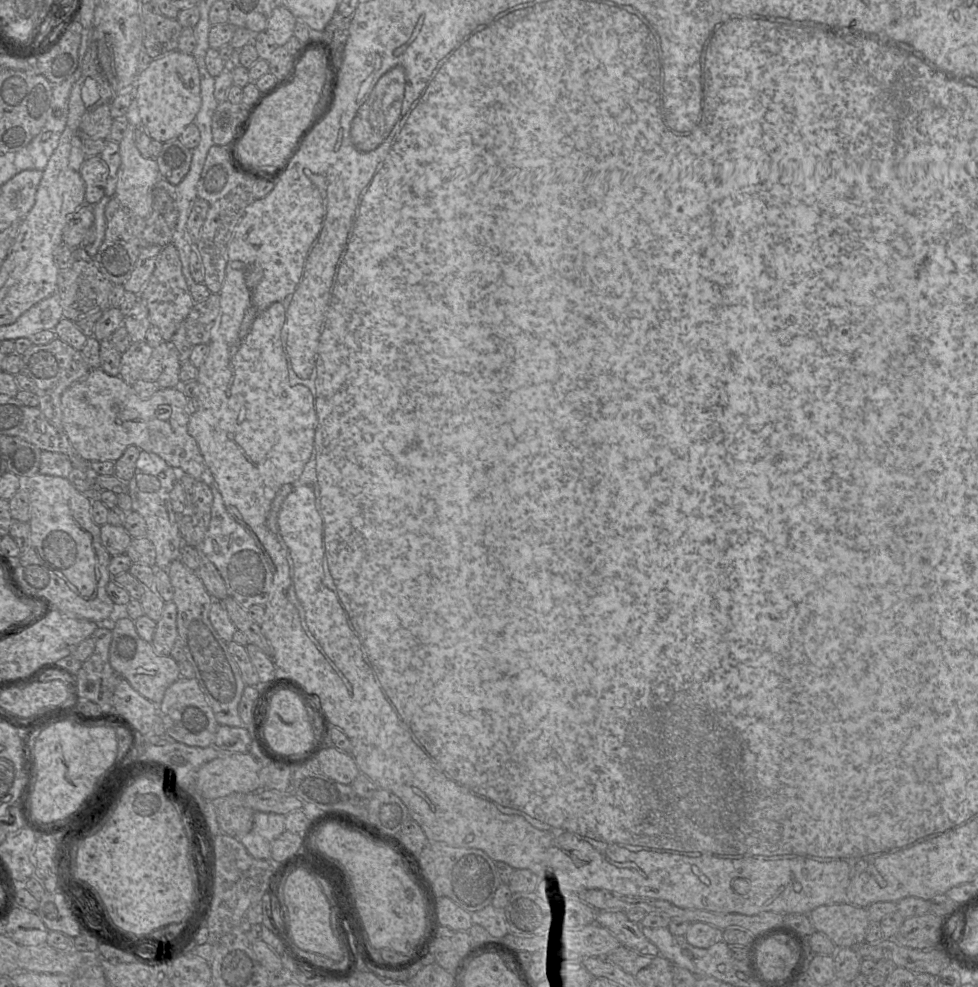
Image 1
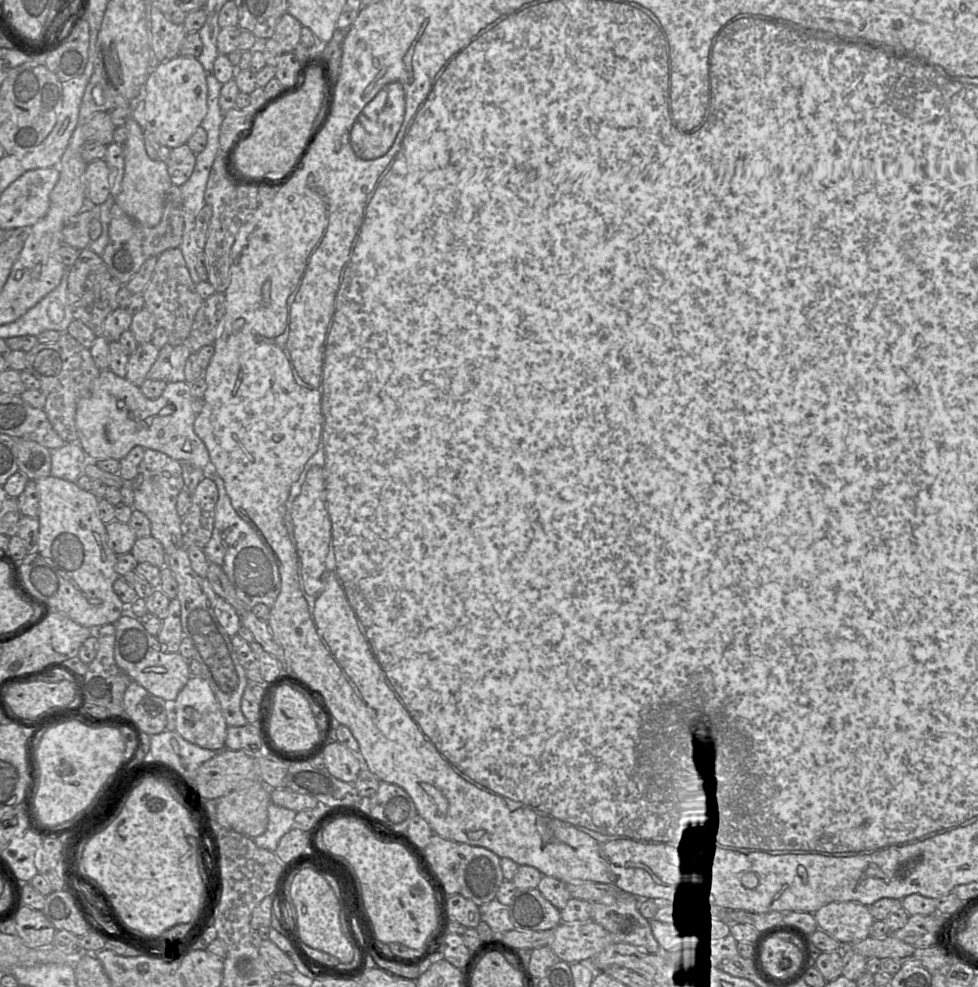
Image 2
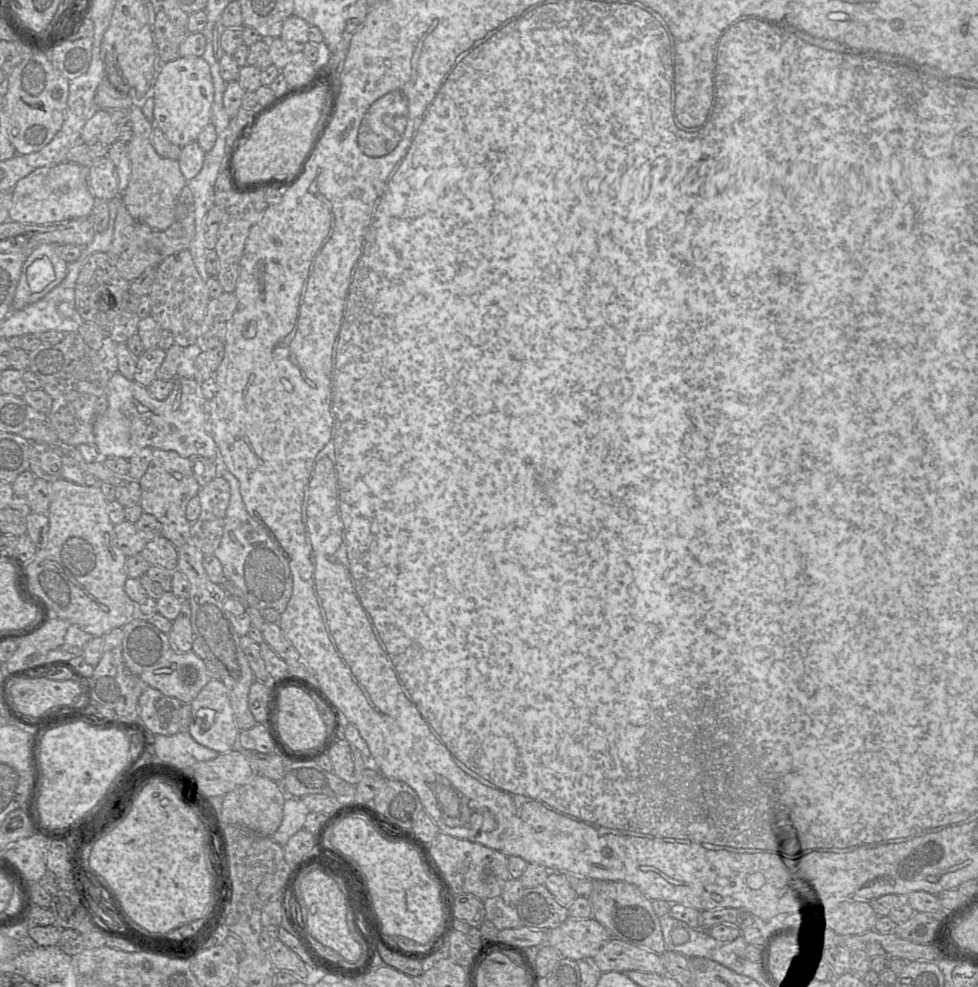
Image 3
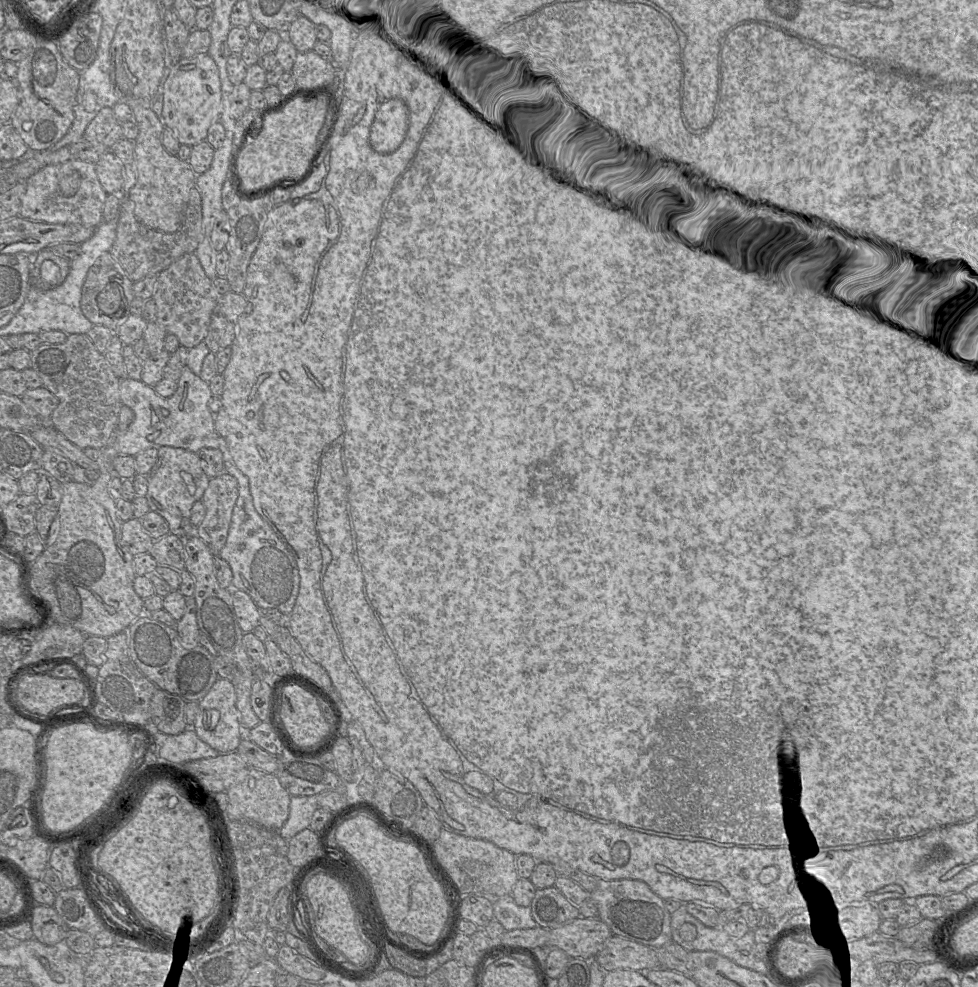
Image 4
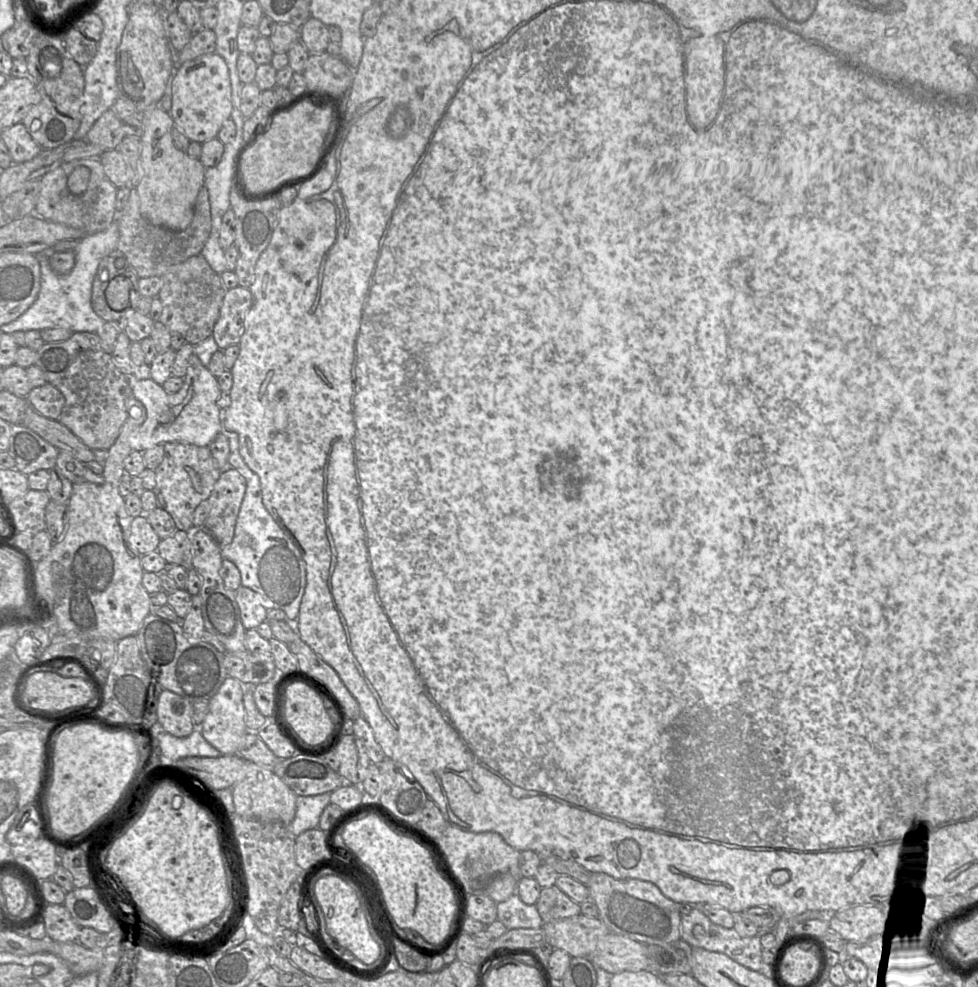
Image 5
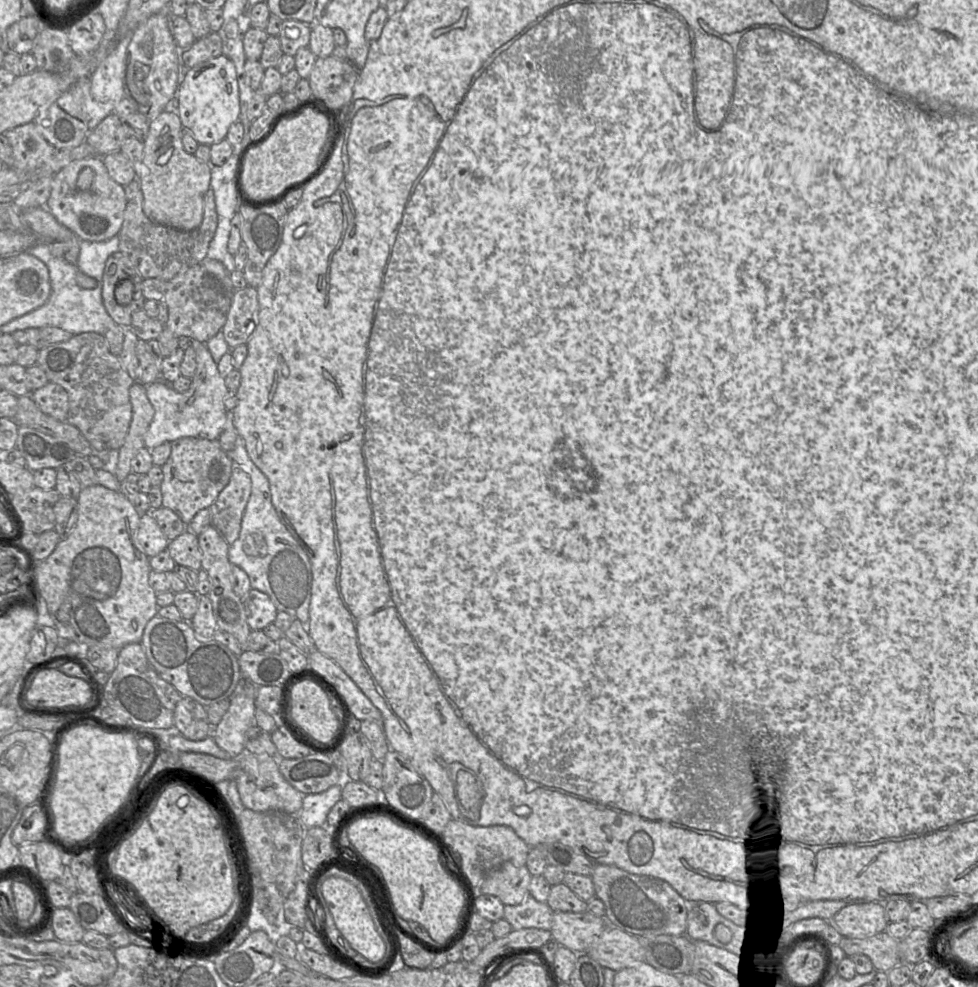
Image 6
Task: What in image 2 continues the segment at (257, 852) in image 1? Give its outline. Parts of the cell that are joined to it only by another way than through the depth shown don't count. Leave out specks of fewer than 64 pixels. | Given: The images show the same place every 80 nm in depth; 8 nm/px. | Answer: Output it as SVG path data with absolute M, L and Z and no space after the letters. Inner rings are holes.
M270 804L268 807L268 826L266 831L254 838L255 844L263 849L275 852L280 839L293 828L296 812Z

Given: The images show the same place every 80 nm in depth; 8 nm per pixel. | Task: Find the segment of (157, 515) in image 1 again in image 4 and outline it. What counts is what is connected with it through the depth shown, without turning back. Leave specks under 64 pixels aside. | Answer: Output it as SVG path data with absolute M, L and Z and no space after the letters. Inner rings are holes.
M160 447L157 462L147 477L145 497L150 511L158 513L166 520L170 534L182 538L192 536L195 528L190 521L192 506L202 498L211 480L204 473L198 454L182 448Z

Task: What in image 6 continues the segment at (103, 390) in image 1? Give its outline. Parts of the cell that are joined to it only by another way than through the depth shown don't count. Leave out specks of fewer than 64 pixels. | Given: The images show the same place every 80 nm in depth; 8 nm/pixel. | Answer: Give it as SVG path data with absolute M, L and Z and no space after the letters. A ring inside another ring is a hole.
M194 341L196 371L189 389L179 393L162 380L145 387L146 395L154 408L154 416L144 436L144 448L151 450L164 442L173 442L184 437L218 439L226 419L224 399L228 393L224 378L220 375L205 343Z

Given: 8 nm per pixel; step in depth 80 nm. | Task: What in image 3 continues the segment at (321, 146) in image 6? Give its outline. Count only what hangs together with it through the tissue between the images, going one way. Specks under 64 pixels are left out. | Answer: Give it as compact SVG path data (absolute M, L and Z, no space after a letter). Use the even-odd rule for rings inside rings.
M323 87L296 95L263 115L250 138L234 157L236 175L243 186L250 188L279 177L297 177L310 157L315 139L327 114Z

